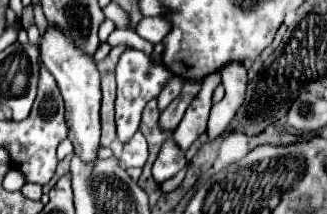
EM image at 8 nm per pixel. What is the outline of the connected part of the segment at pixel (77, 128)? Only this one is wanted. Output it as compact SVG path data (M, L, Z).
M52 27L46 31L46 35L40 41L40 53L44 67L54 75L60 93L66 103L66 123L68 123L68 139L74 145L74 153L84 163L96 163L98 161L98 147L100 147L100 75L96 69L96 63L82 55L80 51L74 51L74 43L66 39L58 27Z

